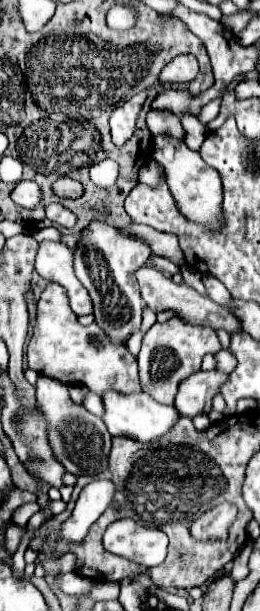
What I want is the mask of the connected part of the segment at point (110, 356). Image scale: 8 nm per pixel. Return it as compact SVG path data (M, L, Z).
M48 284L38 300L36 328L28 342L26 356L32 370L56 378L64 384L84 384L98 396L102 396L108 390L120 394L140 392L136 358L132 358L124 344L108 342L108 336L100 332L96 324L82 328L70 308L68 294L60 284Z

